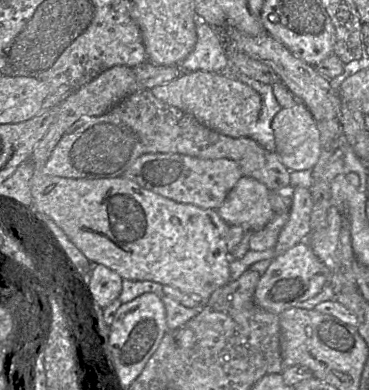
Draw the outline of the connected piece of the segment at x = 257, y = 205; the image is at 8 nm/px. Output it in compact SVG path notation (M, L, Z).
M242 176L216 211L230 226L262 229L275 215L269 202L269 191L258 180Z

